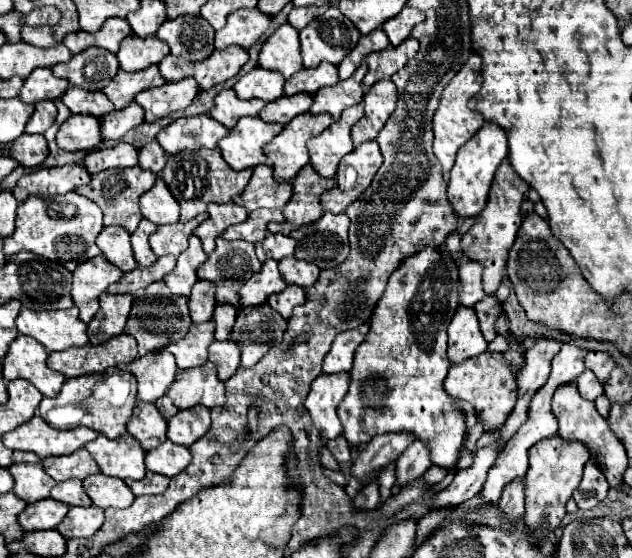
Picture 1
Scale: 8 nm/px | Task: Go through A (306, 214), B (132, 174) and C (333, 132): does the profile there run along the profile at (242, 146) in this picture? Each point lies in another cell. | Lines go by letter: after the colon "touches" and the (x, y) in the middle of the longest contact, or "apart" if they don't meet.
A: apart
B: apart
C: apart

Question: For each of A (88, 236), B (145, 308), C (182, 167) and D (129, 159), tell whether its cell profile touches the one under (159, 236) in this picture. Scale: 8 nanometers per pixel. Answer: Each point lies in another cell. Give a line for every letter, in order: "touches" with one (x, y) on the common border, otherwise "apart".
A: apart
B: apart
C: touches (192, 219)
D: apart

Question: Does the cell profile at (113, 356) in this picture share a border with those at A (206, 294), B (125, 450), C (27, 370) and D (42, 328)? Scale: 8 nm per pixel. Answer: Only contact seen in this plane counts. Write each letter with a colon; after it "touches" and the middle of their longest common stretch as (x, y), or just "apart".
A: apart
B: apart
C: touches (54, 369)
D: touches (68, 347)

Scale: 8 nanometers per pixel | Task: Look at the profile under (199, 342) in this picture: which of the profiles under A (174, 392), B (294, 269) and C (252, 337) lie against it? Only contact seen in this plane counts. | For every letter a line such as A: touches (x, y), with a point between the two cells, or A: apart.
A: touches (193, 367)
B: apart
C: apart

